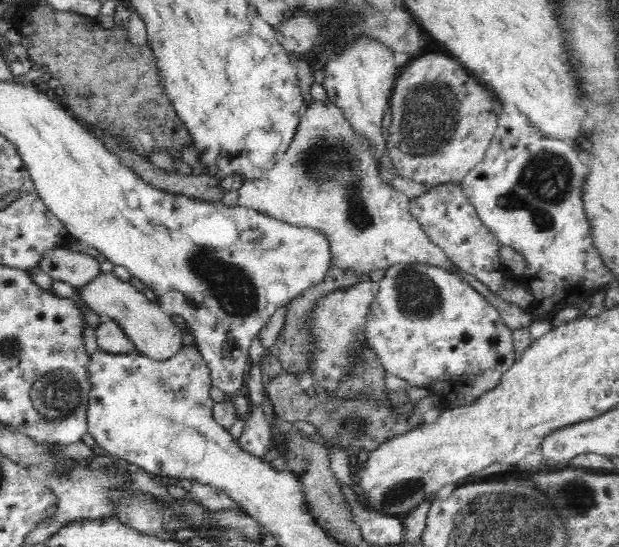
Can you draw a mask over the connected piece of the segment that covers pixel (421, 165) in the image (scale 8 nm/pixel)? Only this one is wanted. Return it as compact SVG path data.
M428 54L415 58L410 61L410 64L406 64L402 68L402 72L399 72L396 84L394 84L394 90L389 100L389 107L391 108L391 124L388 126L388 142L386 143L388 149L388 156L390 156L390 164L392 164L393 173L400 178L408 178L415 182L420 182L428 185L439 185L442 183L459 183L466 173L474 168L475 164L482 161L483 156L486 154L486 149L489 147L491 136L494 134L497 125L497 115L492 107L496 97L493 93L490 93L484 86L481 86L476 78L466 67L458 61L458 59L450 56L449 54Z

